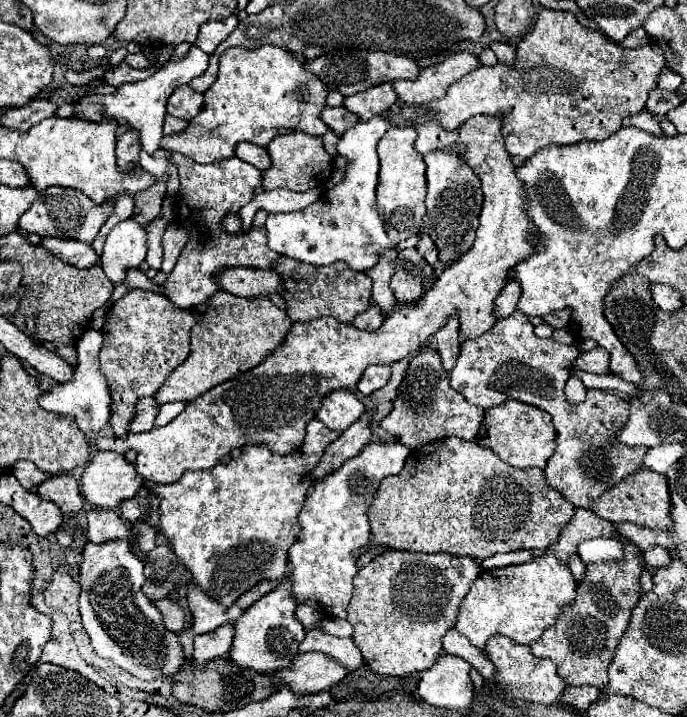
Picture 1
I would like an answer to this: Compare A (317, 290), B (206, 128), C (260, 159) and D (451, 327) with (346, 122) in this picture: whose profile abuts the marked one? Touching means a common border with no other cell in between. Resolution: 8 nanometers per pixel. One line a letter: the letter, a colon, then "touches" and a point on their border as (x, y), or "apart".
A: apart
B: touches (322, 119)
C: apart
D: apart

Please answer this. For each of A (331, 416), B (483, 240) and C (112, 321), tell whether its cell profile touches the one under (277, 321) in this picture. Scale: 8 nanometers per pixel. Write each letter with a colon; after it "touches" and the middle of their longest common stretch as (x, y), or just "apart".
A: apart
B: touches (243, 371)
C: touches (186, 357)

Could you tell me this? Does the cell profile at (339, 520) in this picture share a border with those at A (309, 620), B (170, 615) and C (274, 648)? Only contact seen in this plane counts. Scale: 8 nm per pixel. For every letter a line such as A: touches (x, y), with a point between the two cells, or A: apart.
A: touches (310, 605)
B: apart
C: touches (290, 589)

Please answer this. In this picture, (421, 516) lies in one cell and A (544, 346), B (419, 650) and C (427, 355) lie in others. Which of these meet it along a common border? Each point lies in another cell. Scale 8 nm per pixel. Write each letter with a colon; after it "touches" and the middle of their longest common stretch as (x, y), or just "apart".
A: touches (557, 490)
B: touches (436, 552)
C: touches (442, 439)

